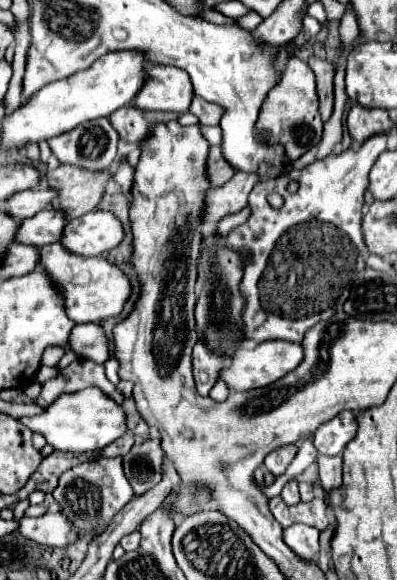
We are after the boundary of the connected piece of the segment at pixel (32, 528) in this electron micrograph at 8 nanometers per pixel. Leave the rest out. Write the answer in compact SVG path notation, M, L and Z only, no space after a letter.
M49 511L43 517L23 517L19 531L21 535L37 543L45 543L51 547L65 547L69 545L67 533L71 533L71 527L59 511Z

